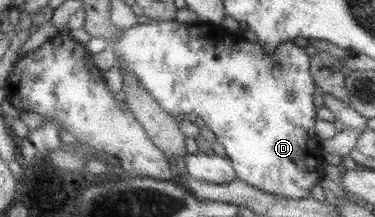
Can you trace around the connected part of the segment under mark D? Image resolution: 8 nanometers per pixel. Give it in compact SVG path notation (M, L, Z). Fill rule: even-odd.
M174 20L156 22L152 21L148 24L136 24L126 30L122 30L118 40L113 44L112 51L115 56L115 65L120 71L128 70L133 74L133 77L138 81L148 93L154 97L154 100L162 107L164 112L170 116L176 117L179 114L187 114L189 119L196 116L202 119L202 122L214 133L217 142L223 145L226 158L231 162L234 169L236 179L242 180L247 185L253 186L262 192L286 197L291 199L303 199L310 197L310 189L315 182L318 182L324 177L323 175L323 157L318 156L318 138L314 132L314 123L317 119L317 97L316 86L313 78L309 73L309 58L304 53L304 49L298 47L292 41L280 43L274 47L273 53L269 55L264 49L261 49L259 44L250 41L231 42L226 38L222 42L204 39L202 36L193 33L193 30L188 25L179 24Z

